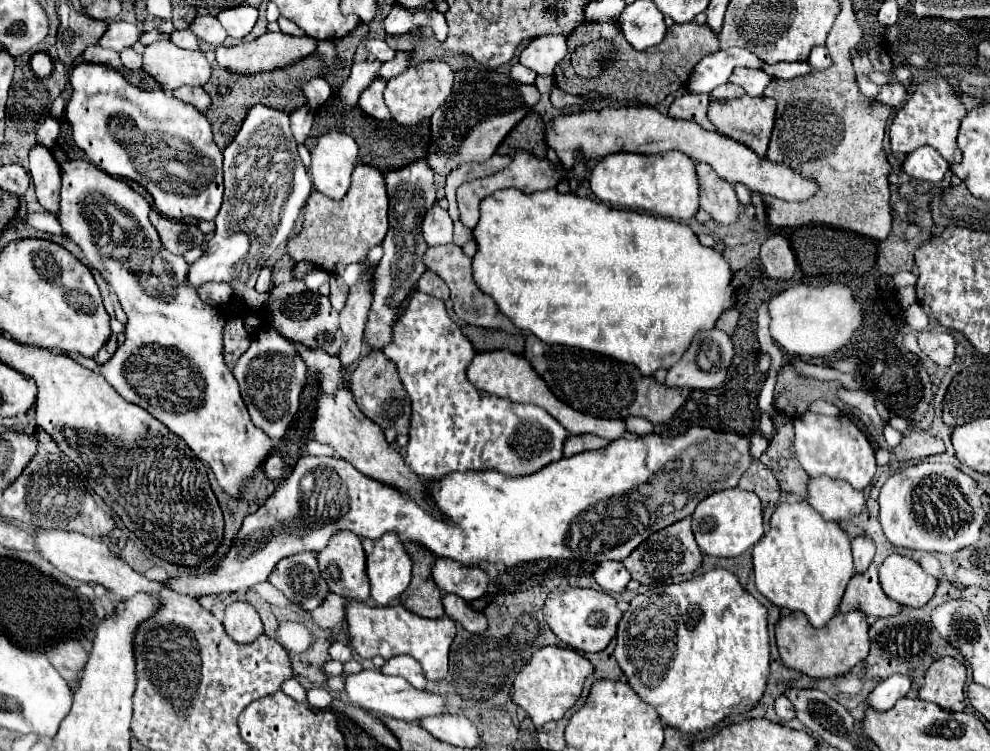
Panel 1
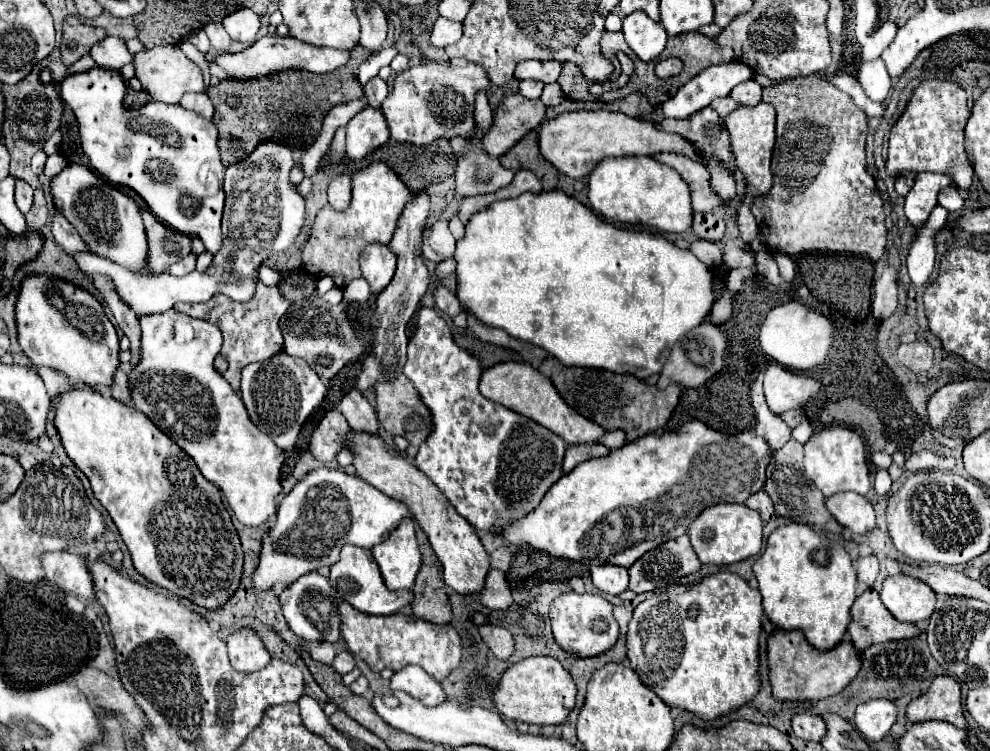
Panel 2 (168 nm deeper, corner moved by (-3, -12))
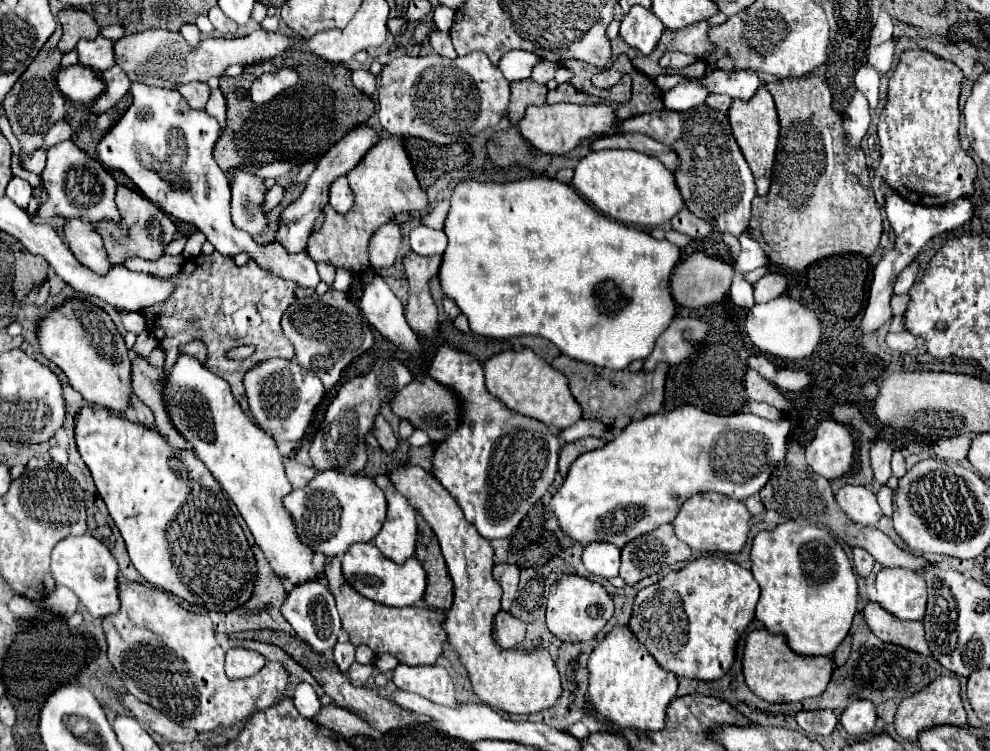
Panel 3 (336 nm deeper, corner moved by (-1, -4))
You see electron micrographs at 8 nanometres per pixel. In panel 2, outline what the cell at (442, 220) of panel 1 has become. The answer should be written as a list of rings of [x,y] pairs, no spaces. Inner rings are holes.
[[[438,220],[422,234],[422,256],[430,262],[444,262],[454,256],[456,240],[448,228],[448,220]]]

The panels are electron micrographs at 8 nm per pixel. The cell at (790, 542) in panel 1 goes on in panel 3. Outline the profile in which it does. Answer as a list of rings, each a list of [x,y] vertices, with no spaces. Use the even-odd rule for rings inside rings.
[[[784,522],[774,530],[764,530],[752,544],[752,574],[760,584],[760,600],[756,618],[770,634],[786,636],[792,652],[800,656],[830,656],[838,644],[848,636],[854,614],[858,610],[858,584],[850,560],[834,536],[816,526],[800,526],[798,522]]]

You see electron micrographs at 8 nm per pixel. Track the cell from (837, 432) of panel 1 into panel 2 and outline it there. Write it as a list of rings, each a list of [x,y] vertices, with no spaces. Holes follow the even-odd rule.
[[[828,426],[814,432],[814,436],[804,444],[804,472],[824,496],[834,496],[846,490],[866,496],[872,488],[862,438],[846,426]]]

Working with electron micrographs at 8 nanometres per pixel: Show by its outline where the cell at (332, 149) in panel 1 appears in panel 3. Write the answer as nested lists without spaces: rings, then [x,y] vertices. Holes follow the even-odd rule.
[[[346,176],[334,180],[334,184],[330,186],[330,204],[340,214],[346,214],[346,212],[352,210],[352,206],[354,206],[354,194],[350,190],[350,184],[348,184]]]

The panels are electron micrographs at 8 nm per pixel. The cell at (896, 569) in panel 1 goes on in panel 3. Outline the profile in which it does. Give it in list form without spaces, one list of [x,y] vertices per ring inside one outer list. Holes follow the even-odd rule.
[[[882,568],[876,574],[876,604],[898,620],[922,620],[926,612],[926,582],[906,568]]]

